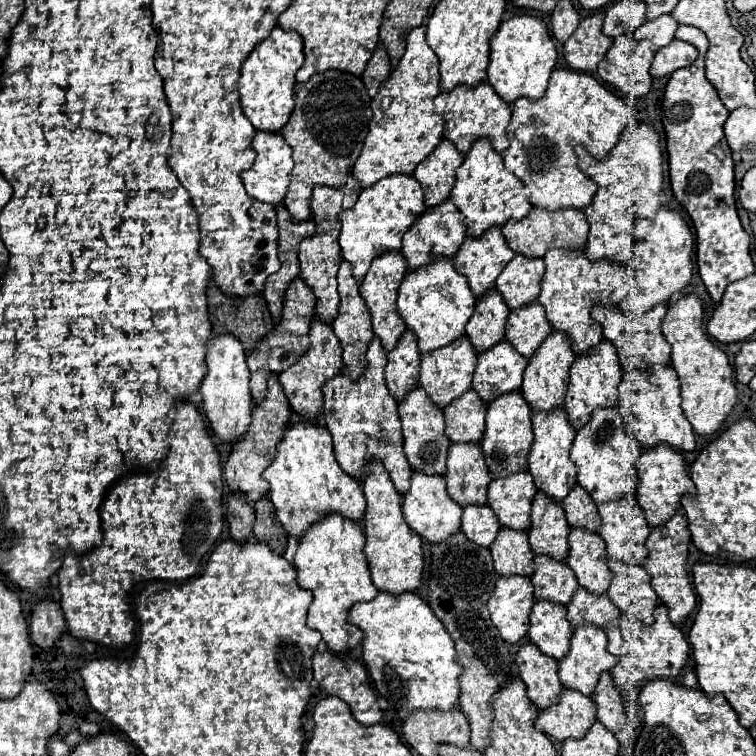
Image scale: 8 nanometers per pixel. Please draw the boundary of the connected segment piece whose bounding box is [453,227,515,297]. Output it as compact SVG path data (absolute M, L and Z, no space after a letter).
M491 227L485 235L465 235L459 251L453 257L455 269L467 277L475 297L481 297L495 285L499 271L513 259L513 251L507 245L501 227Z

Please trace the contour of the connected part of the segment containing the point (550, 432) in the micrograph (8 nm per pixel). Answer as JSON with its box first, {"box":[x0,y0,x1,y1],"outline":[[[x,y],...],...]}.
{"box":[529,407,575,501],"outline":[[[555,407],[551,411],[533,411],[533,445],[529,451],[529,473],[533,475],[535,485],[545,491],[549,497],[555,497],[555,501],[561,501],[569,489],[575,485],[575,465],[569,457],[569,449],[575,437],[575,427],[569,421],[569,415],[563,407]]]}

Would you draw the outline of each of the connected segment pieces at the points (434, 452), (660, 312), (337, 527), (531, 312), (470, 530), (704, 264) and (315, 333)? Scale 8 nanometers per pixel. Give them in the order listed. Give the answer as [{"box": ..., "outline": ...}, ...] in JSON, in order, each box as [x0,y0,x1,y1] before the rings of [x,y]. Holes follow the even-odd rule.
[{"box":[399,385,451,473],"outline":[[[421,385],[411,387],[407,393],[407,399],[399,403],[399,417],[403,423],[403,439],[405,439],[405,455],[413,469],[419,469],[423,473],[441,473],[445,471],[447,461],[447,447],[451,445],[449,437],[445,435],[445,423],[443,423],[443,411],[435,407],[435,403],[429,399],[425,389]]]},{"box":[591,303,671,371],"outline":[[[595,303],[591,307],[591,317],[597,323],[601,323],[603,337],[609,339],[615,345],[617,357],[619,357],[619,363],[621,363],[623,371],[637,369],[641,361],[645,365],[667,365],[669,363],[669,359],[671,359],[671,345],[667,343],[665,335],[661,333],[661,321],[663,321],[665,313],[667,313],[667,303],[659,303],[651,311],[647,311],[645,315],[639,315],[639,317],[627,317],[615,305],[607,307],[603,303]]]},{"box":[295,515,377,653],"outline":[[[323,515],[305,531],[299,539],[299,549],[295,553],[297,583],[313,593],[313,603],[309,605],[307,625],[319,629],[327,647],[335,653],[349,651],[361,643],[361,629],[347,621],[347,613],[357,601],[371,601],[377,595],[377,587],[371,581],[367,559],[363,553],[365,535],[357,521],[343,515]]]},{"box":[505,301,551,357],"outline":[[[537,301],[513,309],[505,325],[507,341],[517,347],[523,357],[531,357],[549,331],[551,323],[545,317],[545,309]]]},{"box":[461,505,499,547],"outline":[[[467,505],[463,507],[461,531],[475,543],[489,547],[499,531],[499,521],[489,505]]]},{"box":[663,25,755,303],"outline":[[[679,25],[675,37],[693,43],[699,49],[699,57],[693,65],[677,69],[667,83],[663,99],[663,125],[667,133],[669,151],[669,175],[677,201],[691,215],[697,229],[697,267],[699,275],[715,303],[721,301],[725,287],[737,279],[755,273],[753,257],[749,251],[751,237],[741,227],[735,207],[735,177],[733,159],[725,141],[723,123],[729,117],[717,89],[705,77],[705,53],[709,41],[705,33],[691,25]],[[721,145],[725,159],[719,159],[711,147]]]},{"box":[279,319,343,415],"outline":[[[313,319],[311,329],[309,329],[309,349],[295,361],[295,365],[291,365],[287,371],[283,371],[279,375],[279,381],[285,389],[285,395],[289,399],[289,405],[301,413],[301,415],[317,415],[323,407],[323,393],[321,393],[321,385],[335,377],[337,373],[341,373],[343,369],[343,359],[341,359],[341,345],[333,333],[333,329],[323,323],[321,319]]]}]

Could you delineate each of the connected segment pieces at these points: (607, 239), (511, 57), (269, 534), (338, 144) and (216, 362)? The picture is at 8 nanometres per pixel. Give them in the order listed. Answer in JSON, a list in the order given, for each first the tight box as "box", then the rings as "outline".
[{"box":[575,123,663,265],"outline":[[[631,123],[619,137],[617,145],[611,149],[611,153],[605,159],[591,159],[591,153],[581,145],[575,145],[575,153],[579,157],[581,169],[585,175],[589,175],[595,183],[597,183],[597,193],[591,201],[591,205],[587,205],[583,209],[583,213],[587,215],[589,221],[589,237],[587,237],[587,245],[585,245],[585,255],[591,259],[613,259],[617,265],[627,265],[633,257],[633,237],[629,233],[631,225],[635,219],[653,219],[655,211],[659,209],[659,197],[657,193],[661,191],[661,183],[663,183],[663,153],[659,147],[659,133],[653,129],[653,125],[649,123]]]},{"box":[487,15,557,103],"outline":[[[515,15],[503,21],[489,41],[491,61],[487,67],[487,83],[507,101],[513,103],[519,97],[539,99],[545,89],[549,75],[557,63],[557,47],[549,37],[547,25],[535,15]]]},{"box":[253,497,287,553],"outline":[[[265,497],[265,499],[259,499],[255,503],[255,525],[253,525],[253,535],[259,539],[259,541],[265,541],[271,545],[271,549],[275,553],[281,553],[285,551],[287,547],[287,535],[283,531],[283,525],[277,521],[275,517],[275,511],[273,511],[273,503]]]},{"box":[281,71,371,221],"outline":[[[323,71],[323,73],[315,73],[309,81],[305,83],[297,83],[295,85],[295,109],[287,121],[287,125],[281,129],[281,135],[285,137],[285,141],[289,143],[289,147],[293,149],[293,161],[295,161],[295,169],[293,169],[293,179],[289,183],[289,191],[285,195],[285,207],[291,213],[291,217],[295,221],[303,221],[307,217],[311,217],[311,207],[307,205],[311,199],[311,189],[315,183],[325,183],[331,187],[339,187],[343,185],[345,173],[355,165],[355,159],[361,153],[363,147],[363,139],[367,135],[367,125],[371,121],[371,107],[369,107],[369,93],[361,81],[361,77],[347,73],[347,71]]]},{"box":[199,333,253,441],"outline":[[[221,333],[207,341],[207,375],[201,381],[199,391],[203,395],[203,411],[211,423],[211,429],[223,441],[239,439],[251,423],[253,397],[249,393],[249,369],[245,357],[243,343],[231,333]]]}]

